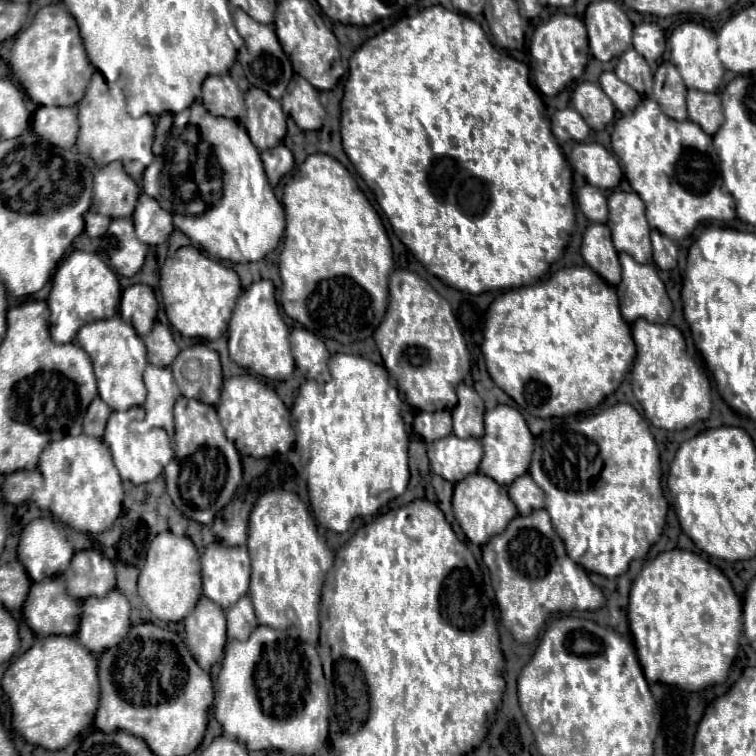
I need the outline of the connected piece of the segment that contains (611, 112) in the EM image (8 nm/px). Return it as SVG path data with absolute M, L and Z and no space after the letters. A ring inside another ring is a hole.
M581 82L573 92L573 108L593 130L603 130L615 118L615 106L595 82Z

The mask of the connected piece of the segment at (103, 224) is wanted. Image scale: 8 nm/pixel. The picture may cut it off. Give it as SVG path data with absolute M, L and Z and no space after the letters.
M87 212L85 214L85 232L89 236L103 236L109 228L109 218L103 218L103 214L97 212Z

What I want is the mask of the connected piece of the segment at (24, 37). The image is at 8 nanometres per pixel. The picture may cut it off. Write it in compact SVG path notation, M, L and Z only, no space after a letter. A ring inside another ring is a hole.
M63 4L43 6L35 14L33 24L16 36L9 64L27 96L41 106L75 106L95 72L83 48L79 26Z

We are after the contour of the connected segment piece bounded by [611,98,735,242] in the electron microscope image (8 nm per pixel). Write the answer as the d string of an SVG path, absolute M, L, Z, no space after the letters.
M643 98L643 102L633 110L633 114L621 116L615 122L611 146L632 190L635 190L645 202L649 226L657 228L667 238L677 242L691 236L701 222L707 220L729 222L735 218L735 200L721 188L723 180L719 170L719 156L711 144L711 136L705 134L701 126L697 126L695 122L691 120L675 122L673 118L667 118L659 110L659 104L655 100Z

